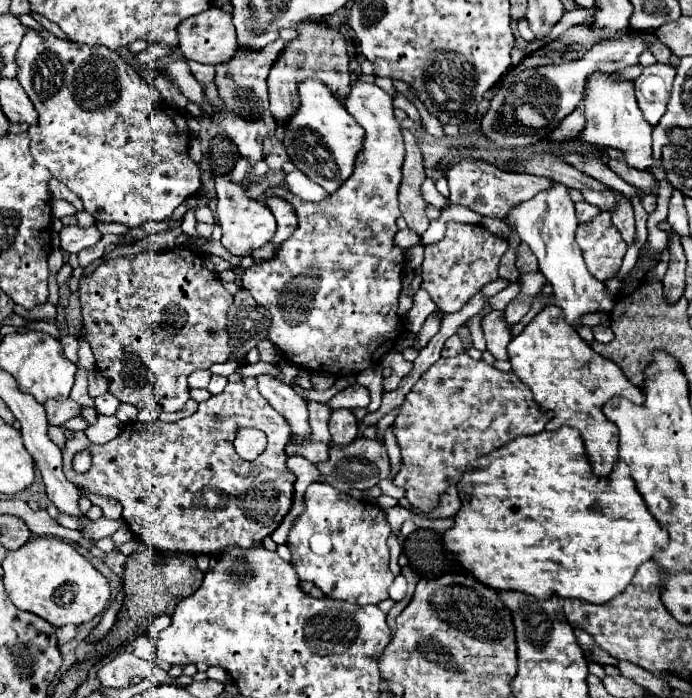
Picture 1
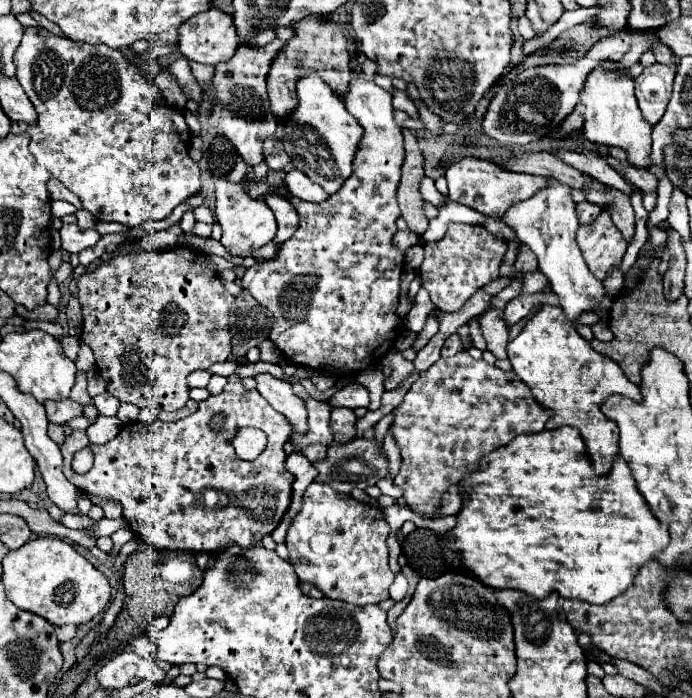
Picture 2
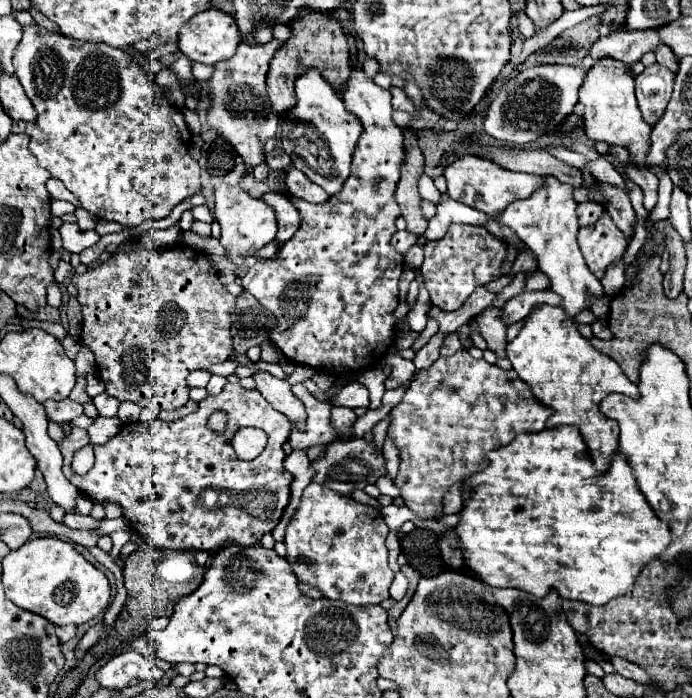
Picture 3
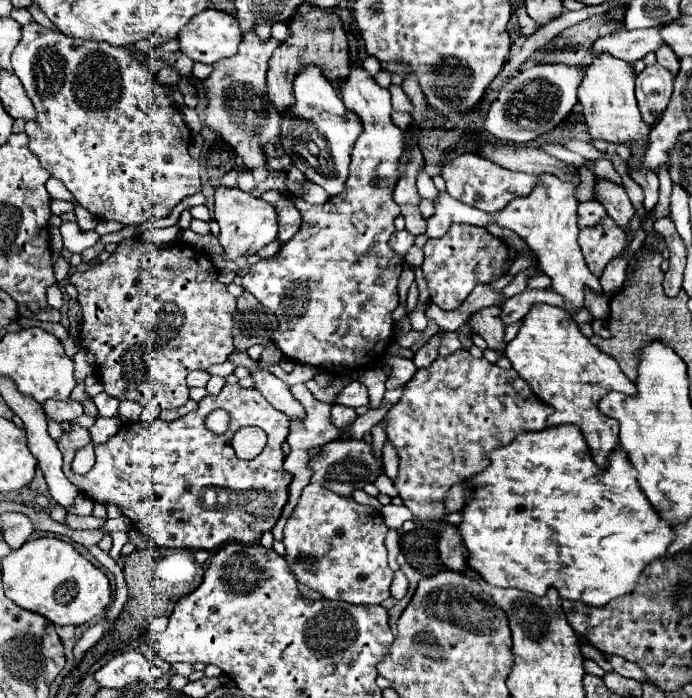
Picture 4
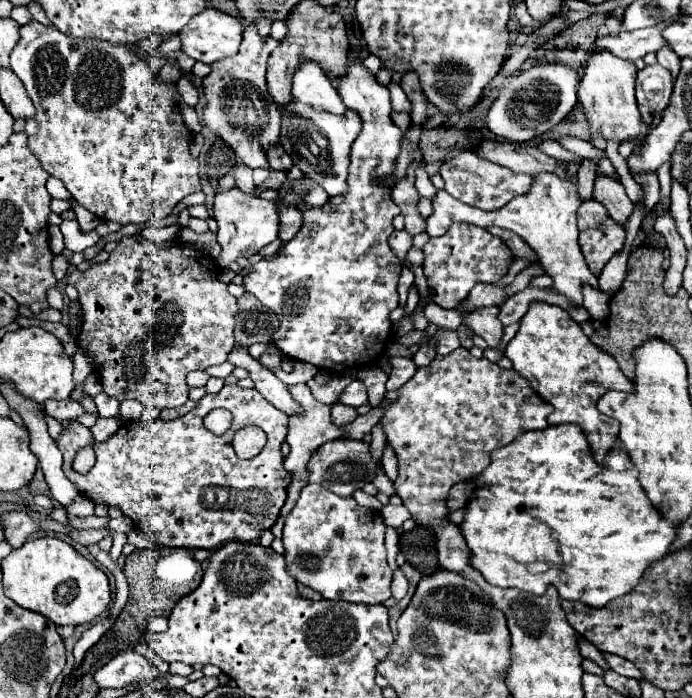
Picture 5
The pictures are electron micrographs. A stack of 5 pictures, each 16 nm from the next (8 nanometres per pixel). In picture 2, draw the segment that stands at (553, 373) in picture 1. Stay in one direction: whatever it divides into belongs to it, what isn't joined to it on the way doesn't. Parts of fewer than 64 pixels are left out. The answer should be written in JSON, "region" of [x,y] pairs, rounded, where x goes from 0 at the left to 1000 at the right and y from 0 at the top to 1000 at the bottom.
{"region":[[[780,438],[760,461],[754,476],[740,490],[734,490],[731,501],[734,516],[740,519],[740,530],[749,536],[749,542],[766,553],[769,564],[786,585],[801,587],[801,596],[792,599],[789,613],[835,613],[861,676],[876,679],[893,648],[890,607],[867,590],[867,579],[882,564],[899,564],[913,573],[925,573],[922,553],[896,533],[896,524],[887,516],[867,510],[853,496],[853,490],[835,479],[829,464],[821,464],[821,458],[815,458],[809,438]]]}

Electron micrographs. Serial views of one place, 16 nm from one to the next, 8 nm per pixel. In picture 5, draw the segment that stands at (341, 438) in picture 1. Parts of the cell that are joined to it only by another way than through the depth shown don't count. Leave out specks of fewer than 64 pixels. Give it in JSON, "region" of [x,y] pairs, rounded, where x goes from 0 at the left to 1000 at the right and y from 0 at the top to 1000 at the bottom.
{"region":[[[494,576],[480,579],[480,605],[483,605],[483,607],[491,607],[491,610],[506,607],[514,596],[517,596],[517,593],[514,593],[514,585],[509,585],[509,582],[500,582],[500,579],[494,579]]]}

